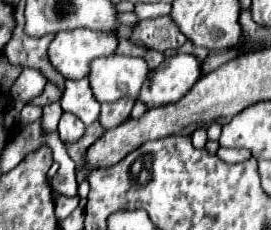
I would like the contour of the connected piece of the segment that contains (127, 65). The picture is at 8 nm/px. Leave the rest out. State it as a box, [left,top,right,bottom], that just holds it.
[91,55,149,103]

